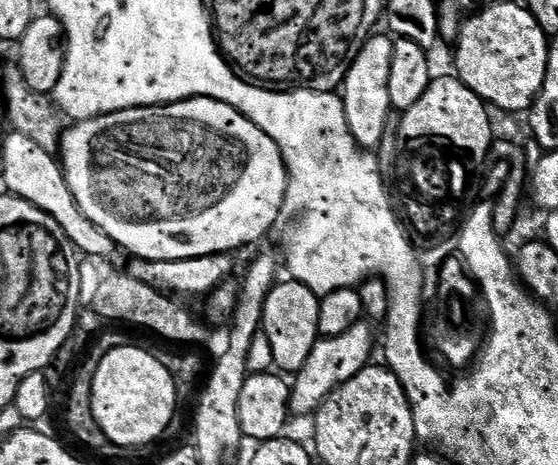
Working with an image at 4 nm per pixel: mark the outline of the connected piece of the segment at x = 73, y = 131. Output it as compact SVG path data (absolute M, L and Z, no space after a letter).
M188 98L185 102L170 102L168 106L140 106L130 110L120 110L104 114L91 120L73 122L62 133L59 161L65 172L65 179L71 188L71 196L75 196L75 202L87 220L95 224L111 240L117 243L122 251L133 254L134 259L143 262L158 262L159 260L187 260L195 256L211 256L212 254L228 254L238 252L244 246L257 242L269 229L276 227L281 221L281 209L287 196L287 184L289 173L283 160L283 152L279 152L279 144L263 132L247 116L243 116L234 106L223 104L219 100L210 98Z

